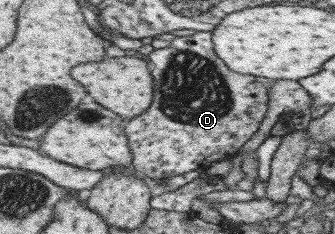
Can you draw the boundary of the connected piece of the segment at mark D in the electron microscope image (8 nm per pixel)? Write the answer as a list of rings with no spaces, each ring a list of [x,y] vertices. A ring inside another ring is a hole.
[[[211,31],[175,36],[168,46],[153,49],[145,59],[153,82],[153,100],[144,112],[124,121],[123,132],[132,154],[131,167],[150,179],[166,179],[204,166],[216,154],[231,158],[257,130],[267,110],[267,85],[256,82],[255,76],[230,72],[215,55]]]

